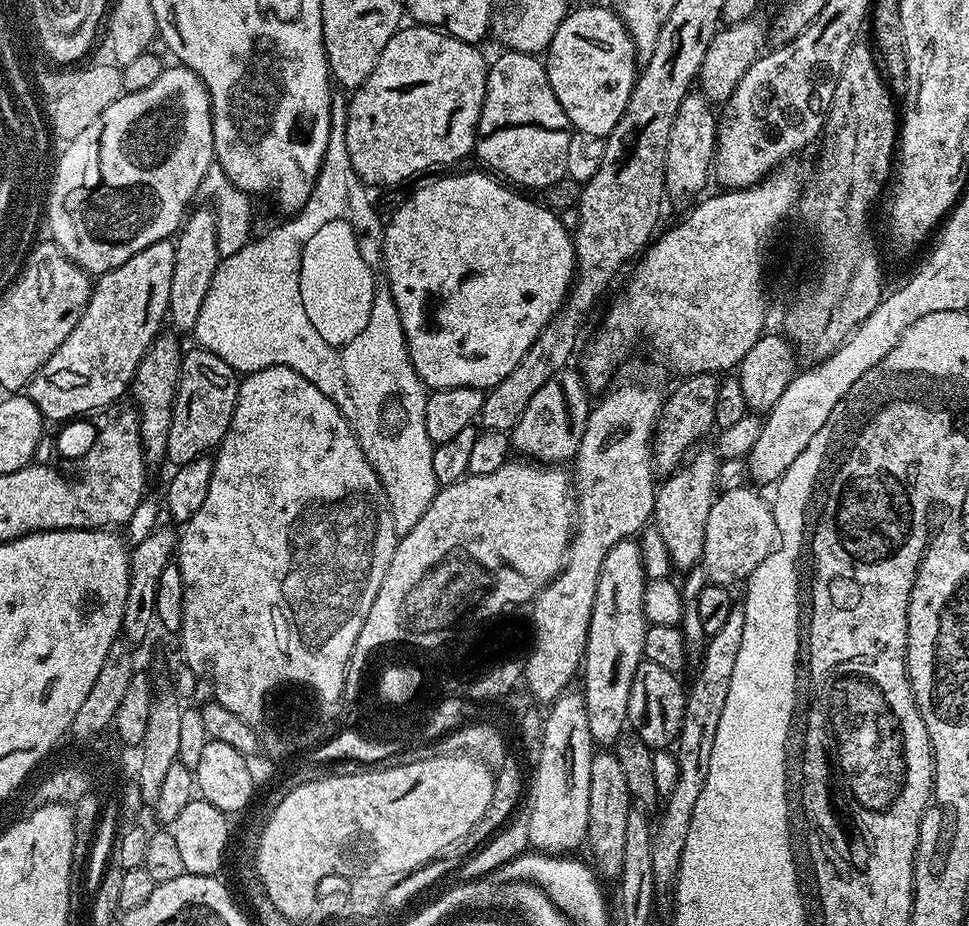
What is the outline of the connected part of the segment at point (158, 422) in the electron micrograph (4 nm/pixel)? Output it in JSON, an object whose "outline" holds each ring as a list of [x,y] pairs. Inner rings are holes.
{"outline":[[[161,334],[153,340],[130,385],[130,397],[136,403],[134,406],[140,418],[140,437],[145,461],[154,466],[160,461],[163,463],[167,457],[173,402],[176,400],[176,388],[180,380],[182,347],[175,340],[177,337],[172,336]]]}

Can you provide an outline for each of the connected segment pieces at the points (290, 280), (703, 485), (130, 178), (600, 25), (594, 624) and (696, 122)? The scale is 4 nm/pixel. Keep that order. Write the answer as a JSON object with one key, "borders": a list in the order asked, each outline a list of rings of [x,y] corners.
{"borders":[[[[340,94],[332,97],[332,125],[330,126],[330,140],[326,142],[326,152],[322,158],[322,166],[318,178],[314,182],[314,190],[298,213],[289,215],[285,224],[277,226],[273,232],[265,234],[261,240],[252,238],[248,244],[242,246],[236,254],[221,259],[220,265],[214,270],[214,278],[210,282],[210,290],[206,293],[206,299],[202,301],[202,311],[198,314],[198,322],[194,329],[195,343],[209,352],[222,358],[233,368],[237,374],[257,372],[270,366],[286,366],[302,378],[314,382],[326,398],[330,398],[338,406],[338,410],[346,418],[346,422],[352,427],[352,433],[358,438],[370,466],[378,474],[382,486],[386,490],[386,498],[390,506],[390,514],[394,518],[394,530],[397,537],[410,534],[422,514],[430,510],[430,502],[434,502],[438,491],[438,483],[434,474],[433,460],[434,445],[430,434],[426,434],[426,402],[428,392],[424,383],[418,378],[414,370],[414,362],[410,362],[410,354],[406,346],[406,338],[402,330],[402,322],[398,318],[398,306],[394,306],[392,291],[388,285],[388,277],[384,274],[384,224],[382,216],[376,213],[372,200],[368,197],[369,189],[363,180],[358,178],[354,166],[350,166],[350,153],[346,150],[346,118],[348,117],[348,105],[345,97]]],[[[700,446],[684,463],[667,477],[656,490],[652,520],[677,573],[683,574],[697,567],[704,559],[706,542],[706,518],[710,518],[710,506],[718,495],[718,470],[721,459],[711,447]]],[[[183,66],[175,67],[165,67],[164,72],[158,74],[155,82],[150,82],[150,86],[146,86],[146,90],[125,92],[113,104],[106,106],[106,111],[87,130],[82,130],[82,134],[78,134],[78,138],[67,141],[63,145],[64,153],[60,152],[55,161],[51,192],[48,194],[51,239],[83,272],[89,274],[109,272],[122,266],[122,262],[134,258],[134,254],[146,250],[146,246],[154,246],[154,242],[175,237],[186,219],[186,213],[190,208],[188,203],[197,199],[199,183],[205,177],[210,164],[216,159],[214,130],[212,129],[212,103],[208,97],[206,86],[200,81],[198,74],[194,74]]],[[[573,7],[546,50],[544,69],[550,78],[550,90],[562,102],[573,129],[607,138],[630,102],[638,75],[638,57],[626,26],[613,9]]],[[[635,539],[619,540],[606,554],[606,562],[602,562],[602,570],[598,574],[598,590],[594,594],[594,610],[590,614],[590,626],[586,638],[586,650],[582,665],[584,688],[582,695],[586,702],[586,722],[590,725],[590,738],[593,745],[612,746],[617,738],[629,727],[628,711],[630,710],[630,686],[634,686],[634,674],[644,661],[644,643],[649,618],[644,613],[644,585],[646,577],[642,566],[642,554],[639,543]]],[[[690,94],[686,98],[682,98],[682,106],[678,106],[678,114],[674,118],[674,126],[670,126],[670,142],[666,142],[666,162],[664,163],[664,191],[666,193],[667,199],[671,200],[688,200],[691,198],[695,192],[703,193],[705,191],[704,183],[710,180],[710,173],[714,168],[714,153],[716,150],[716,134],[718,131],[718,116],[714,113],[713,105],[707,100],[702,94]]]]}

